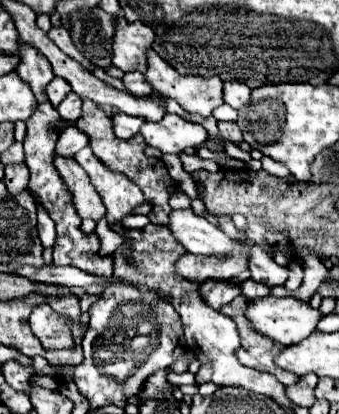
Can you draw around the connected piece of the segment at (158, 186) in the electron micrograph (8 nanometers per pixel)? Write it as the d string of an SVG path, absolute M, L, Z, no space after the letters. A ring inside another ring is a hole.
M84 101L84 113L82 117L76 121L76 127L80 131L84 131L90 139L90 147L94 151L94 155L110 169L110 171L118 171L118 173L124 173L126 177L130 177L130 181L134 181L148 203L152 203L152 211L148 213L150 217L150 223L156 223L156 225L166 225L168 223L168 213L172 211L168 201L172 197L172 193L176 191L176 183L172 181L172 177L168 175L168 169L166 165L160 161L160 159L152 159L152 157L146 157L142 151L146 149L142 137L132 137L128 141L122 141L118 137L114 137L114 131L110 129L110 117L100 109L96 107L92 101ZM168 187L170 187L170 193L168 193Z

